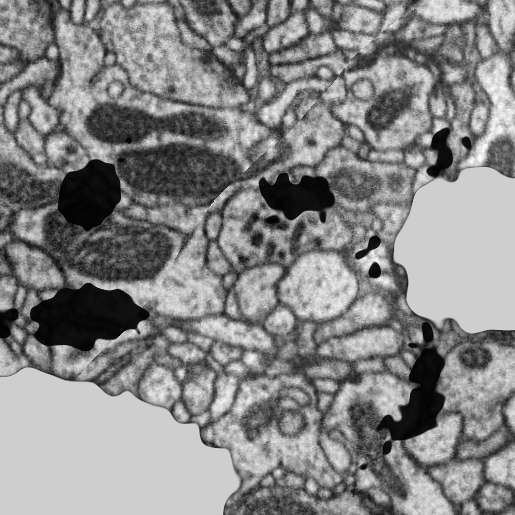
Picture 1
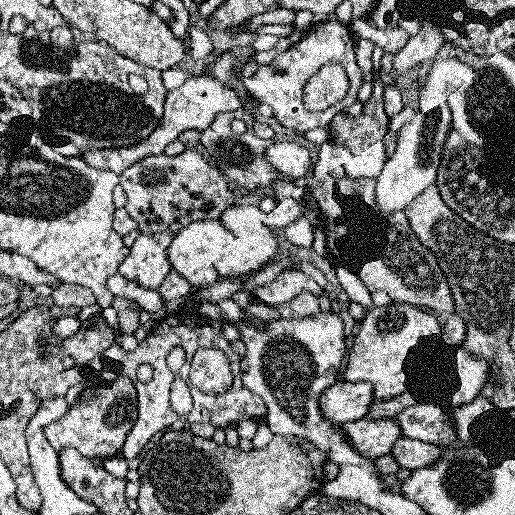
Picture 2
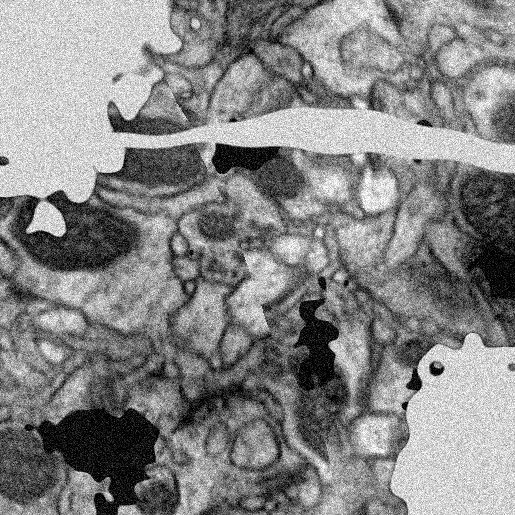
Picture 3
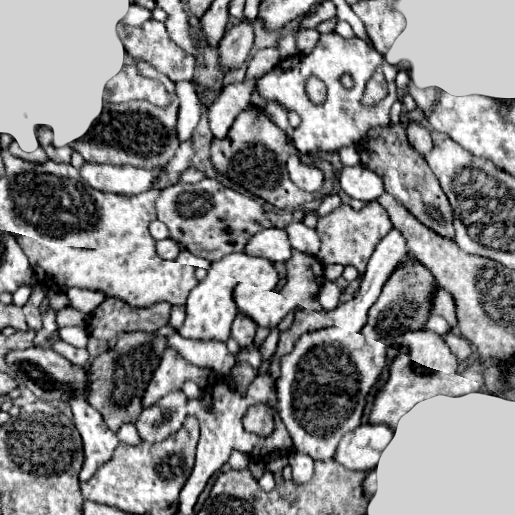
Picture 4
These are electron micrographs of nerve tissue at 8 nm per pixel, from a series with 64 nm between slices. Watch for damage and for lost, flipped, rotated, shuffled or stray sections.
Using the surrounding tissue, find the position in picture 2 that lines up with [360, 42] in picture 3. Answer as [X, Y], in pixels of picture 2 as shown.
[322, 82]

